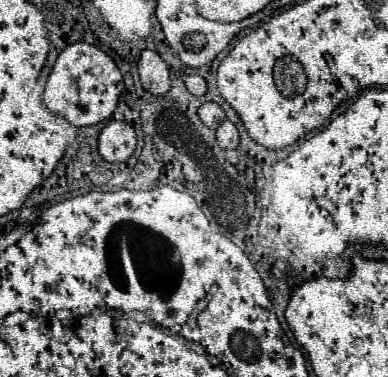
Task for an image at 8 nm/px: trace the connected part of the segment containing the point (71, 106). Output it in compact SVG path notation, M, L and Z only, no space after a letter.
M85 41L73 43L57 57L53 71L47 79L43 101L49 111L61 113L71 125L87 127L109 119L115 111L123 91L123 75L115 61L95 45Z

